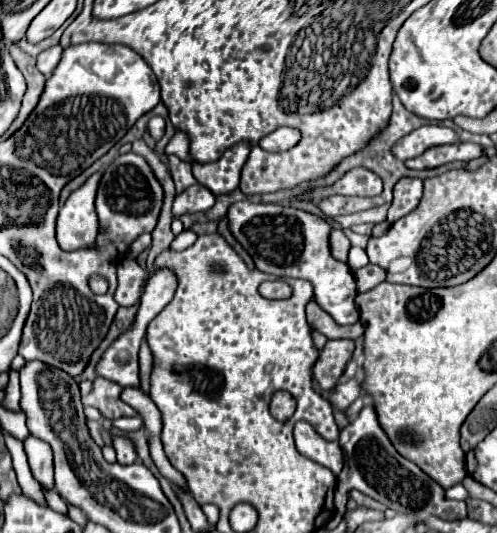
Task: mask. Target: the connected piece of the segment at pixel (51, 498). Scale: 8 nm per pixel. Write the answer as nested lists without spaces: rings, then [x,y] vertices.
[[[49,490],[49,492],[45,492],[45,498],[47,498],[47,504],[49,504],[49,508],[53,508],[55,512],[65,512],[65,516],[69,514],[69,510],[67,510],[67,504],[65,504],[65,500],[55,492],[55,490]]]

